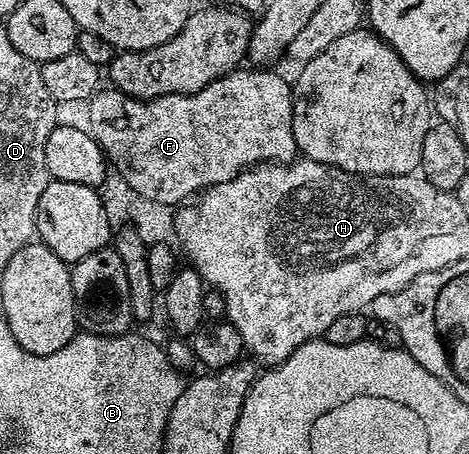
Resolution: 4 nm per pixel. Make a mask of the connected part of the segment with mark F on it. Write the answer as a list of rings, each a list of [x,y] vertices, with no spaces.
[[[237,69],[229,75],[223,75],[220,79],[215,79],[206,89],[198,93],[189,95],[163,95],[157,99],[135,99],[129,95],[124,95],[118,90],[104,89],[97,90],[87,104],[88,123],[90,134],[96,140],[98,146],[104,150],[107,155],[109,164],[129,183],[130,187],[137,191],[142,197],[148,198],[149,201],[158,201],[162,205],[168,205],[175,208],[185,201],[191,200],[208,188],[218,185],[222,181],[230,181],[239,171],[246,171],[250,167],[256,166],[257,163],[286,163],[289,164],[297,158],[296,142],[294,141],[294,129],[292,128],[292,88],[293,84],[288,83],[280,75],[275,75],[272,69],[248,69],[244,71]]]

